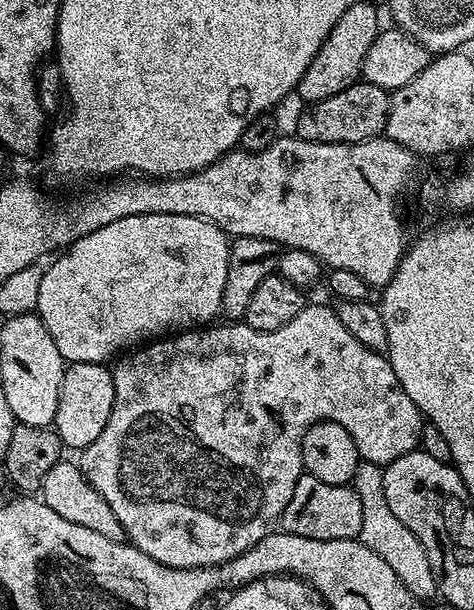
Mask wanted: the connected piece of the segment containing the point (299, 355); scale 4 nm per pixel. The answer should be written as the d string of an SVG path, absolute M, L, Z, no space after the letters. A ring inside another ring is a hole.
M308 305L300 313L296 313L296 317L288 321L288 325L280 325L280 329L271 331L257 331L245 321L226 321L223 324L223 327L206 325L201 329L187 329L147 342L123 354L112 367L114 400L108 425L104 425L104 431L100 433L100 437L96 437L96 441L92 441L92 445L83 447L80 451L82 476L93 485L96 493L100 493L100 497L104 497L104 501L108 501L108 506L112 508L112 513L116 513L116 521L120 521L128 542L140 549L140 553L148 553L148 557L152 557L160 565L176 569L219 567L222 563L240 557L240 553L252 549L252 545L256 545L279 526L288 500L292 498L294 479L290 471L297 472L302 467L302 438L312 425L320 421L344 425L344 429L352 433L352 441L356 441L359 456L367 463L379 465L396 461L396 457L404 457L404 453L419 446L422 438L424 416L412 397L404 393L400 381L396 381L396 373L392 373L389 358L383 352L361 344L348 333L333 306Z

